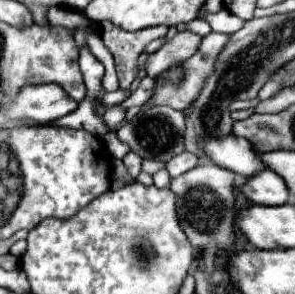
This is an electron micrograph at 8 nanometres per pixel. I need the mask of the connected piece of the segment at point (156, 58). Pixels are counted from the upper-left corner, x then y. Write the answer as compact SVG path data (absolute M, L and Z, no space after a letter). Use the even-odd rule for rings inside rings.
M191 31L178 32L170 43L164 44L158 51L147 57L145 65L151 65L151 67L147 67L147 75L157 77L163 71L167 71L169 67L183 63L197 51L199 43L201 43L199 35L195 35ZM181 35L183 35L183 41L181 41Z

